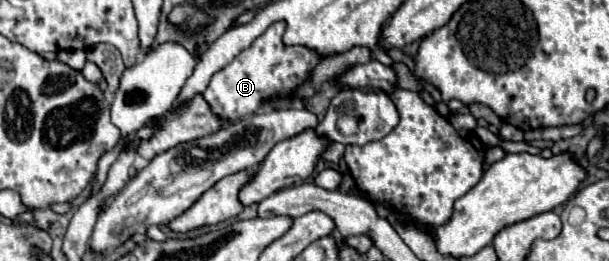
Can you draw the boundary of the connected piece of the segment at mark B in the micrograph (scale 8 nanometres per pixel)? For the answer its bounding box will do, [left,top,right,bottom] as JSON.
[202,21,324,121]

